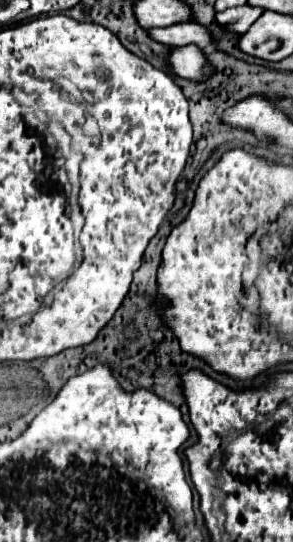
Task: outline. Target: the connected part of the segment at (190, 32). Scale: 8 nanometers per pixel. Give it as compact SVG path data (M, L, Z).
M179 22L175 26L167 26L167 28L151 28L151 30L147 30L147 34L151 40L165 44L165 46L195 44L205 50L213 44L211 34L207 30L203 30L203 26L195 26L195 22Z

